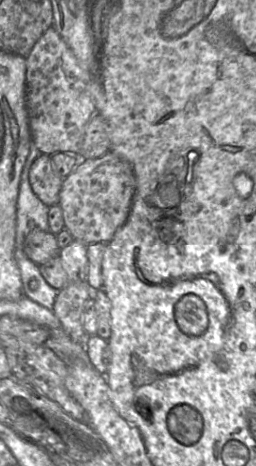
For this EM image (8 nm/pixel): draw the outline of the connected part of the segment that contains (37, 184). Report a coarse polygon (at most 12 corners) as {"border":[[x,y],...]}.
{"border":[[41,154],[31,166],[33,192],[47,206],[59,204],[63,178]]}

